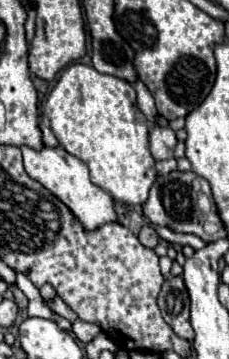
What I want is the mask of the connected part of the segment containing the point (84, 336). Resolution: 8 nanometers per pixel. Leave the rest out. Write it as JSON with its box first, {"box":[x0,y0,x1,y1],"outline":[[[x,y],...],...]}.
{"box":[73,321,101,343],"outline":[[[75,321],[75,325],[73,325],[73,331],[75,331],[75,337],[79,339],[79,341],[83,341],[83,343],[89,343],[89,341],[93,341],[99,333],[101,333],[101,329],[95,325],[95,323],[87,323],[87,321]]]}

